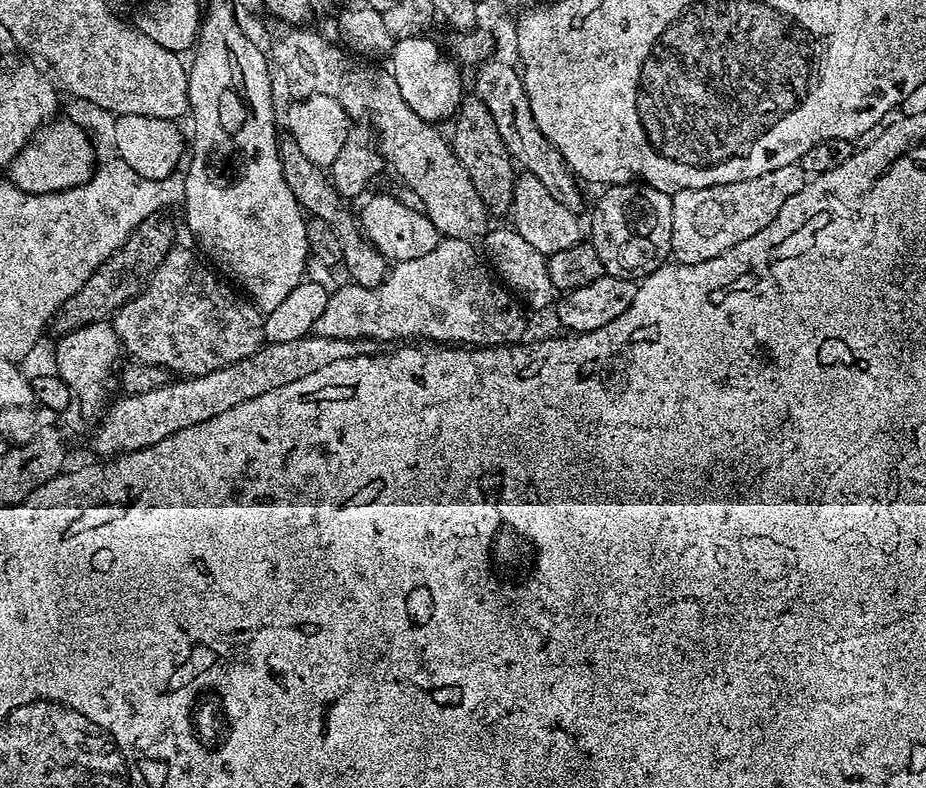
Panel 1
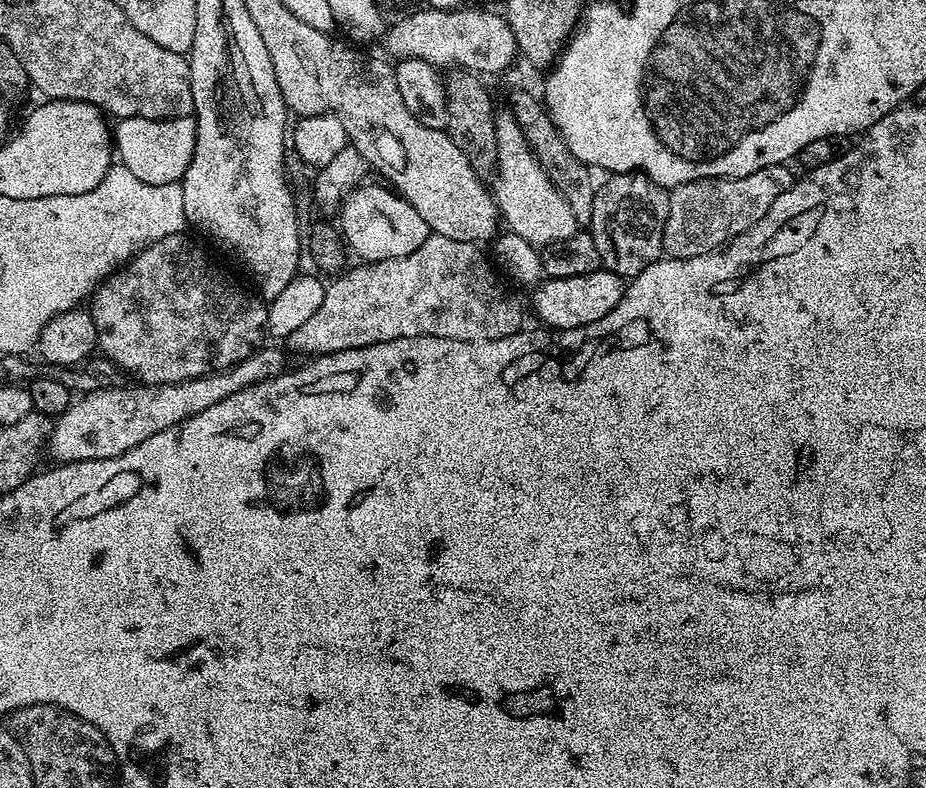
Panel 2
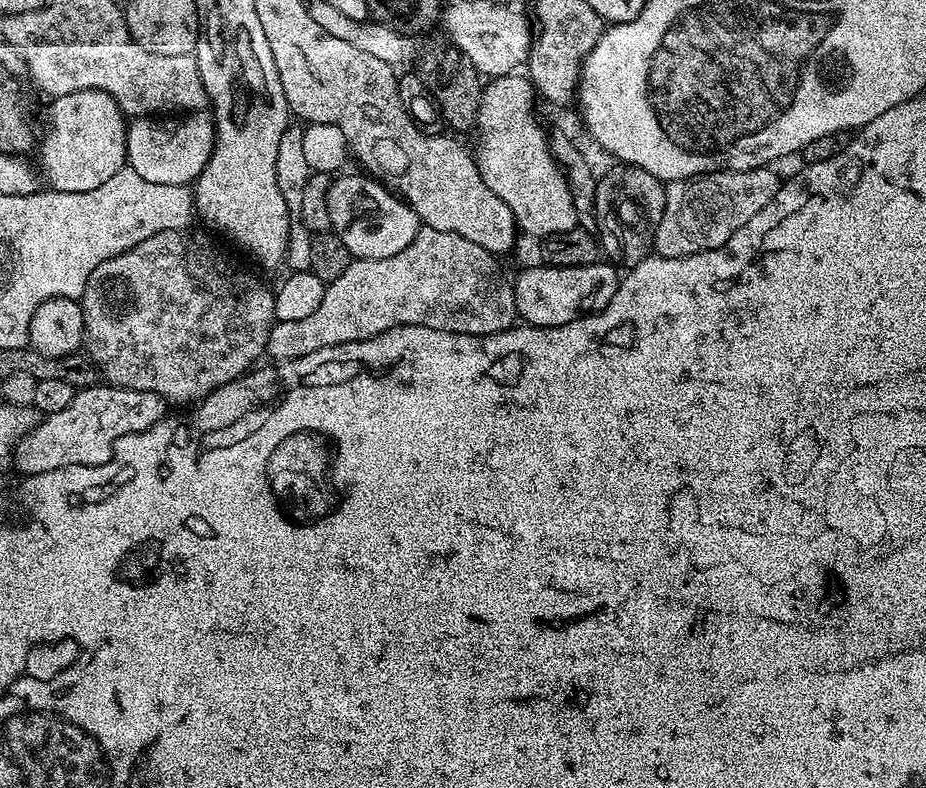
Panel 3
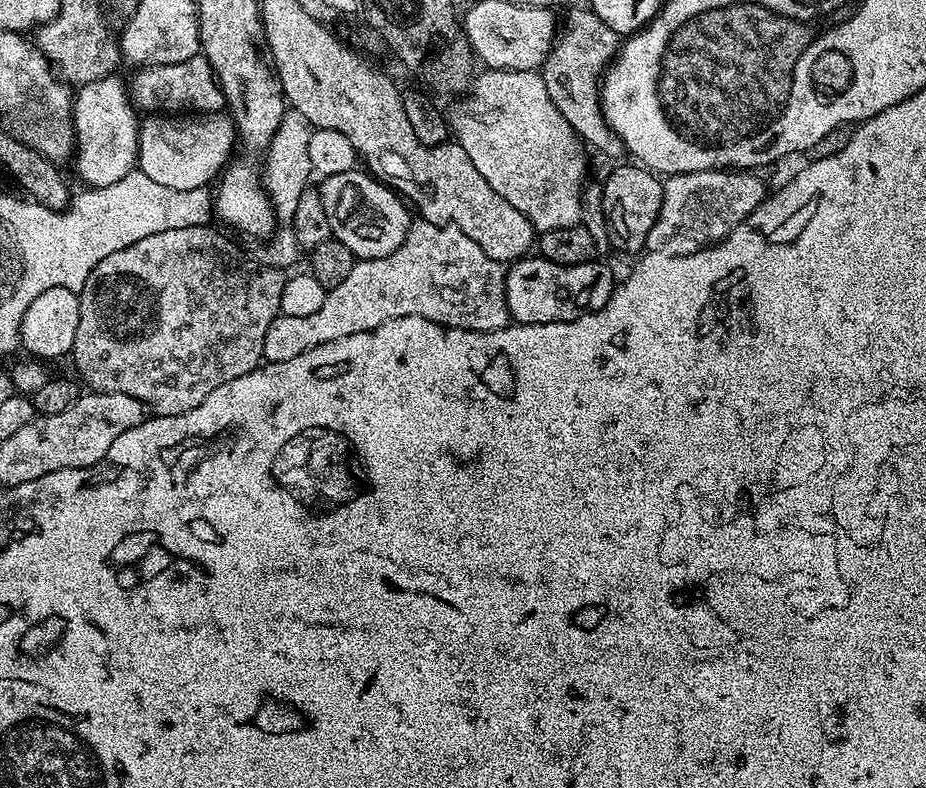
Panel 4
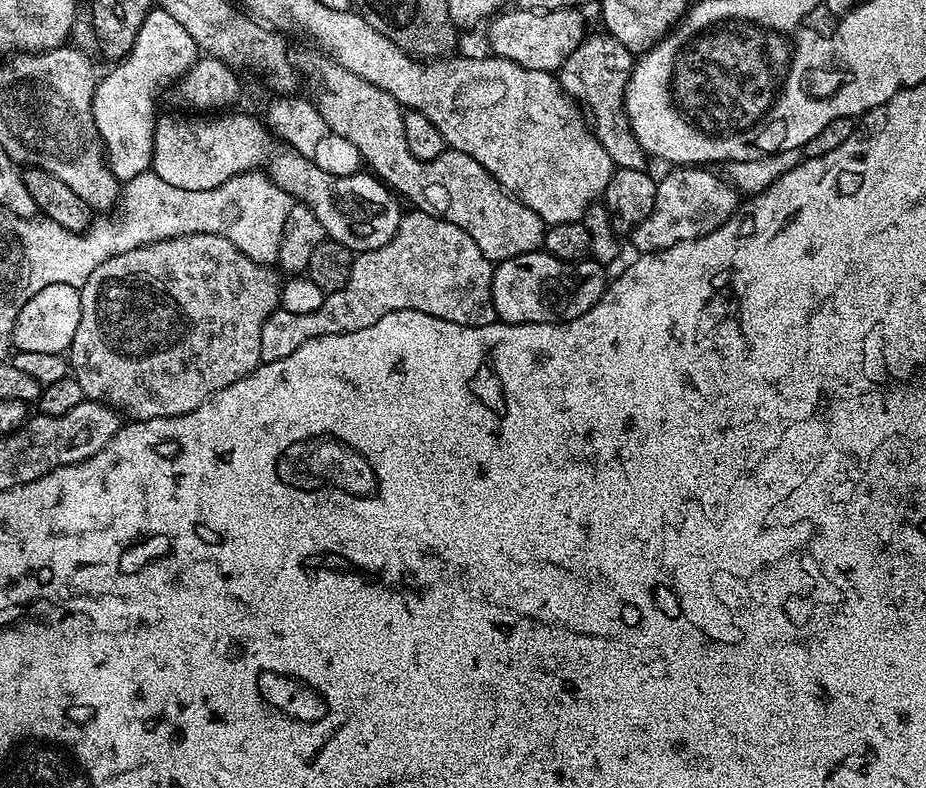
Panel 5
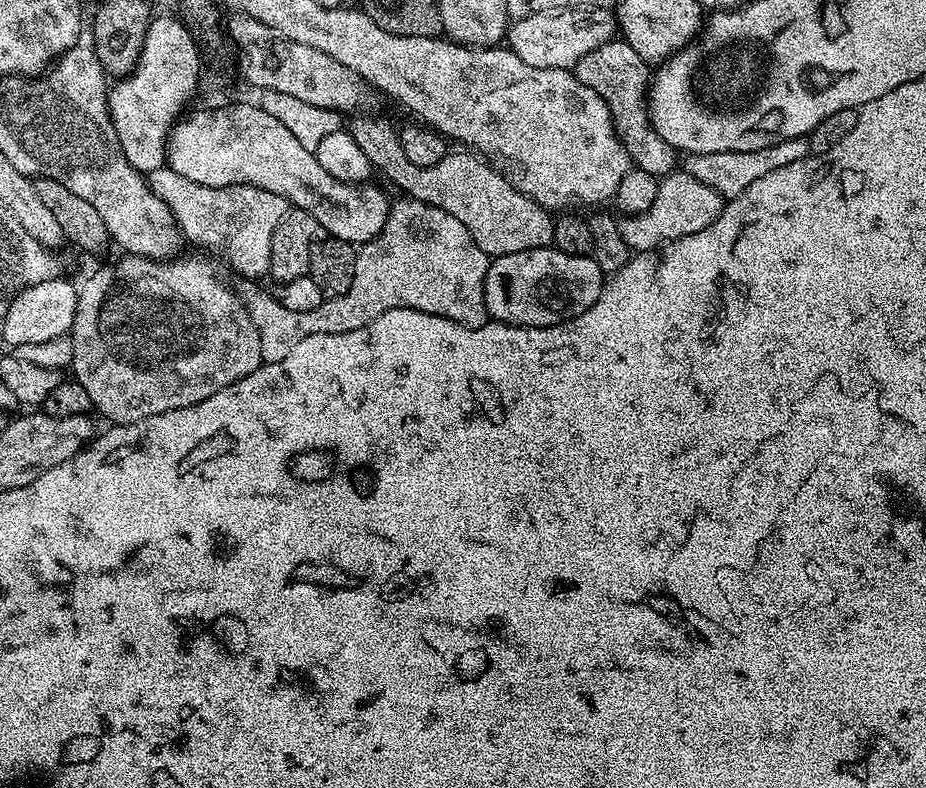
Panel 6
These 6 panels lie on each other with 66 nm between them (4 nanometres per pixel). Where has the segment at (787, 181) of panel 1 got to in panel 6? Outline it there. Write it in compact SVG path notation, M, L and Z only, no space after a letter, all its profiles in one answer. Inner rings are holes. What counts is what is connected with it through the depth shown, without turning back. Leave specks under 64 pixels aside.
M686 170L668 173L659 181L659 186L650 210L637 216L624 216L620 220L622 238L626 238L626 246L633 253L655 252L671 240L686 238L690 234L698 234L698 230L706 230L706 226L710 226L710 222L718 218L726 203L725 197L706 186L706 182L698 182L698 178L694 178Z

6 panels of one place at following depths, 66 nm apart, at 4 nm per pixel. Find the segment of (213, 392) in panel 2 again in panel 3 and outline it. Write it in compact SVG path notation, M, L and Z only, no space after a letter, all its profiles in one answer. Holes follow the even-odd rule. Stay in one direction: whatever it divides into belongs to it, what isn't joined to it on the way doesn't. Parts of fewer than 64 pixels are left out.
M99 382L93 384L92 387L81 388L77 391L74 402L70 406L66 406L66 410L58 410L58 414L44 416L40 424L34 430L30 430L30 434L26 434L22 438L22 442L16 444L16 450L12 454L15 471L20 471L19 475L27 478L66 466L98 466L110 462L116 444L122 438L150 430L150 426L165 419L164 407L166 407L164 397L146 390L118 388L107 382Z

